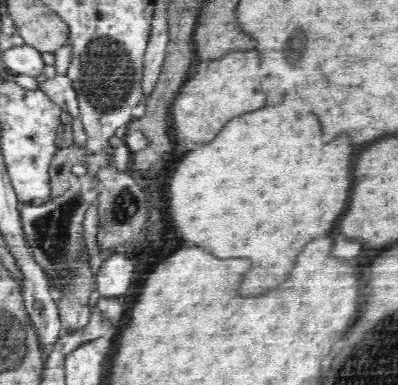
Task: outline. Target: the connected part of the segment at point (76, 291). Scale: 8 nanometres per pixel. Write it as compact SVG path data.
M95 174L73 180L69 190L62 196L49 199L44 204L28 204L21 208L20 219L26 245L35 261L41 266L50 285L59 283L61 288L57 298L63 333L75 332L85 326L90 319L89 296L96 290L96 276L93 275L87 258L85 243L80 242L83 232L83 216L88 208L98 202L98 178Z

